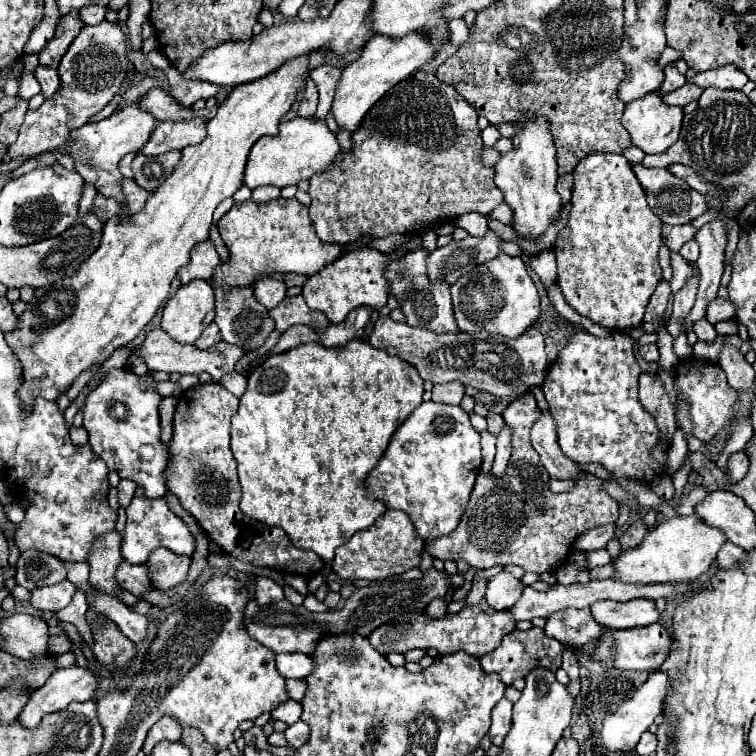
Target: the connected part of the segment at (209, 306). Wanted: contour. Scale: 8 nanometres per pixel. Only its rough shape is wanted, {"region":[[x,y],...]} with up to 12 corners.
{"region":[[194,279],[162,311],[162,329],[194,343],[214,319],[214,287]]}

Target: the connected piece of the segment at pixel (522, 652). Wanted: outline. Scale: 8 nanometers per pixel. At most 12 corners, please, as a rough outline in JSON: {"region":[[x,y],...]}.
{"region":[[540,627],[514,629],[480,657],[506,685],[534,667],[558,671],[562,643]]}

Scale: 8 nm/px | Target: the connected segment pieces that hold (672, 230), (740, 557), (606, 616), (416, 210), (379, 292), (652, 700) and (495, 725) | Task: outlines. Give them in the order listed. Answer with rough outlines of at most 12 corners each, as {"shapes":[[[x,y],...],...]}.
{"shapes":[[[662,225],[662,241],[670,251],[694,239],[692,225]],[[726,541],[716,561],[722,569],[736,569],[748,553]],[[648,599],[596,601],[596,623],[612,629],[652,625],[660,613]],[[418,71],[310,181],[322,243],[504,201],[476,111]],[[354,249],[308,277],[310,309],[340,323],[388,301],[386,265],[399,251]],[[656,671],[600,727],[606,751],[626,753],[662,713],[668,675]],[[502,699],[492,709],[488,731],[502,745],[512,725],[512,703]]]}

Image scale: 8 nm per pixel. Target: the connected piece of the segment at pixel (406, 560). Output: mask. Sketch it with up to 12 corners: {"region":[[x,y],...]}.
{"region":[[402,511],[336,549],[340,579],[418,567],[424,541]]}

